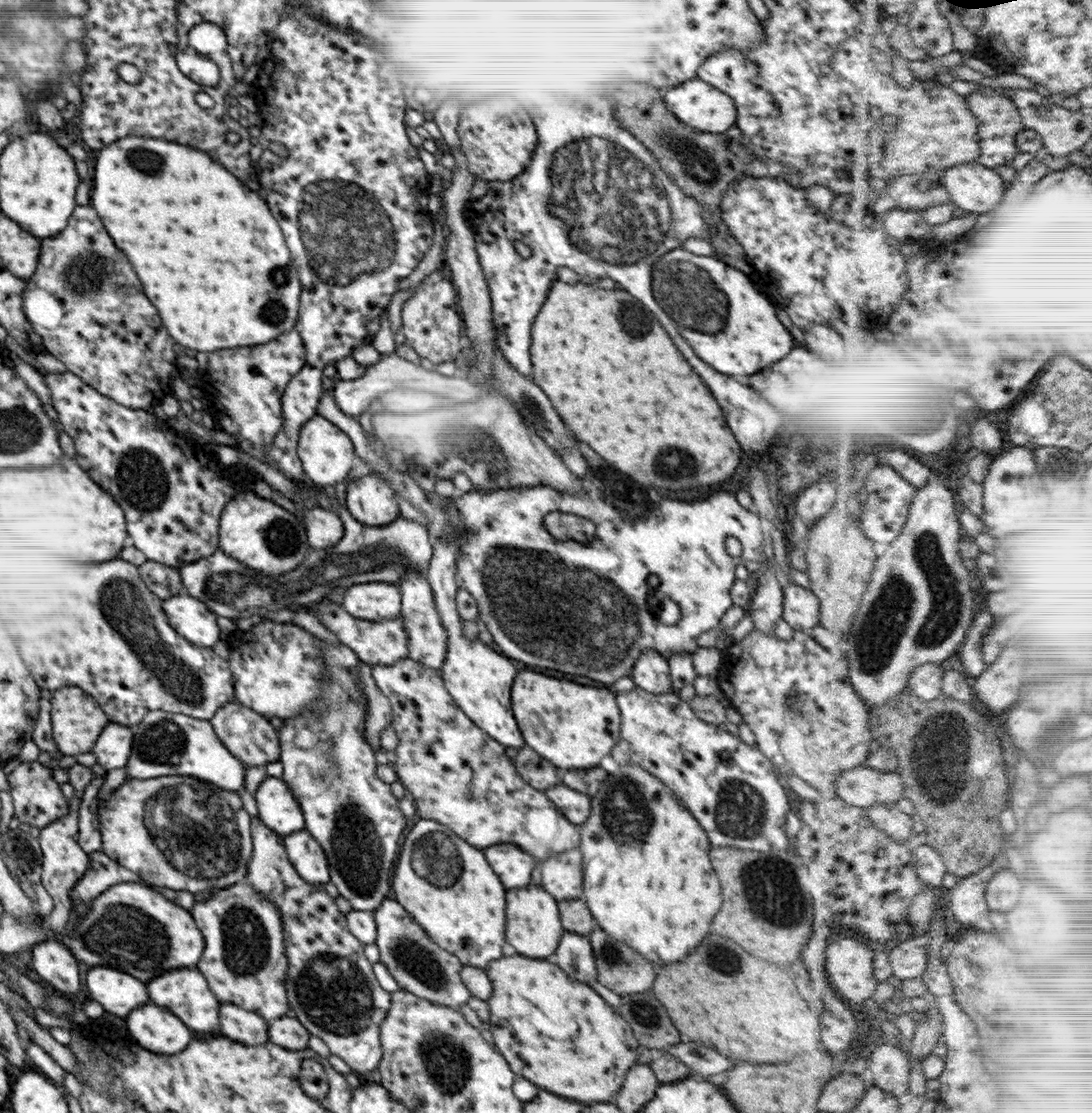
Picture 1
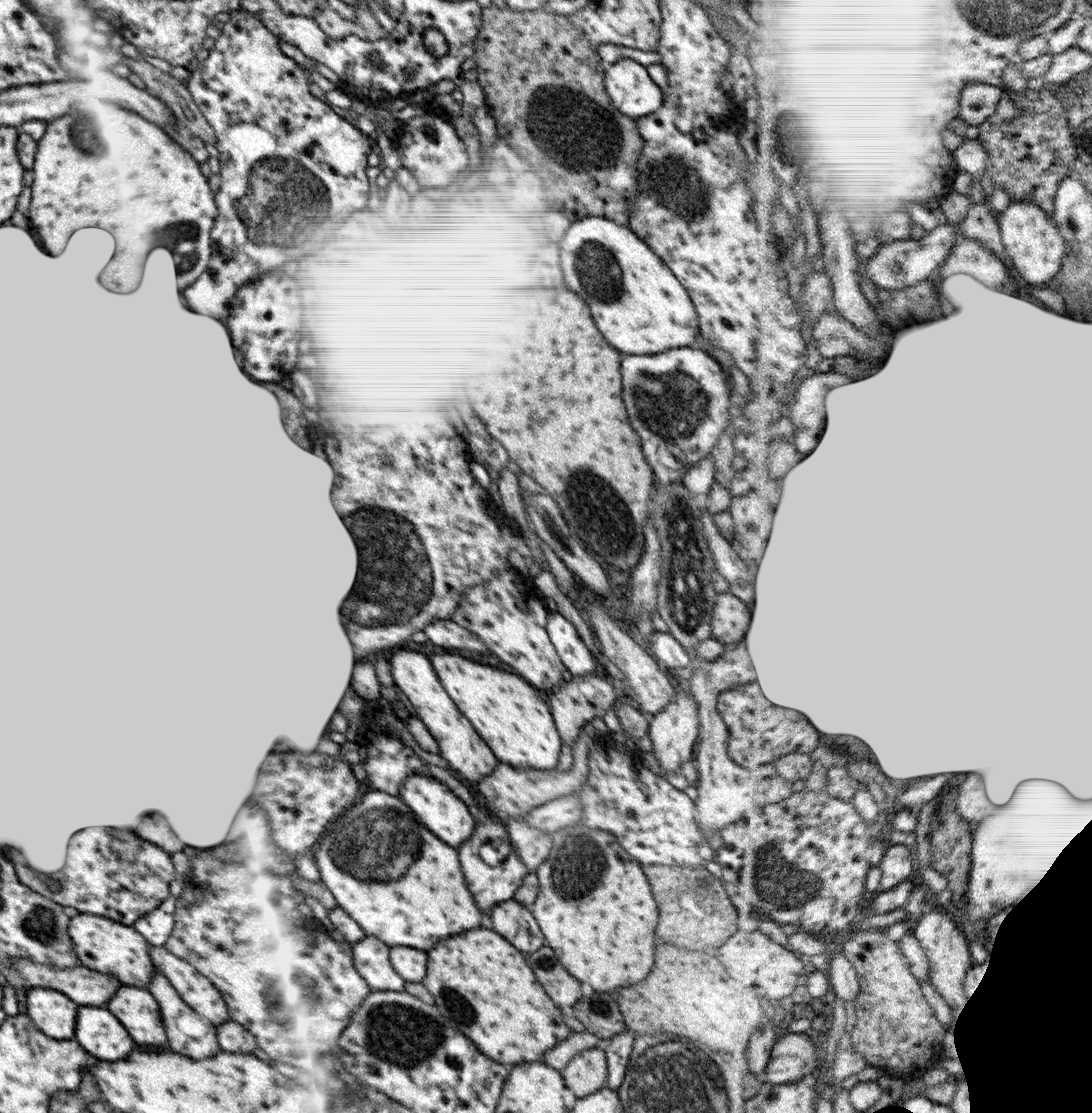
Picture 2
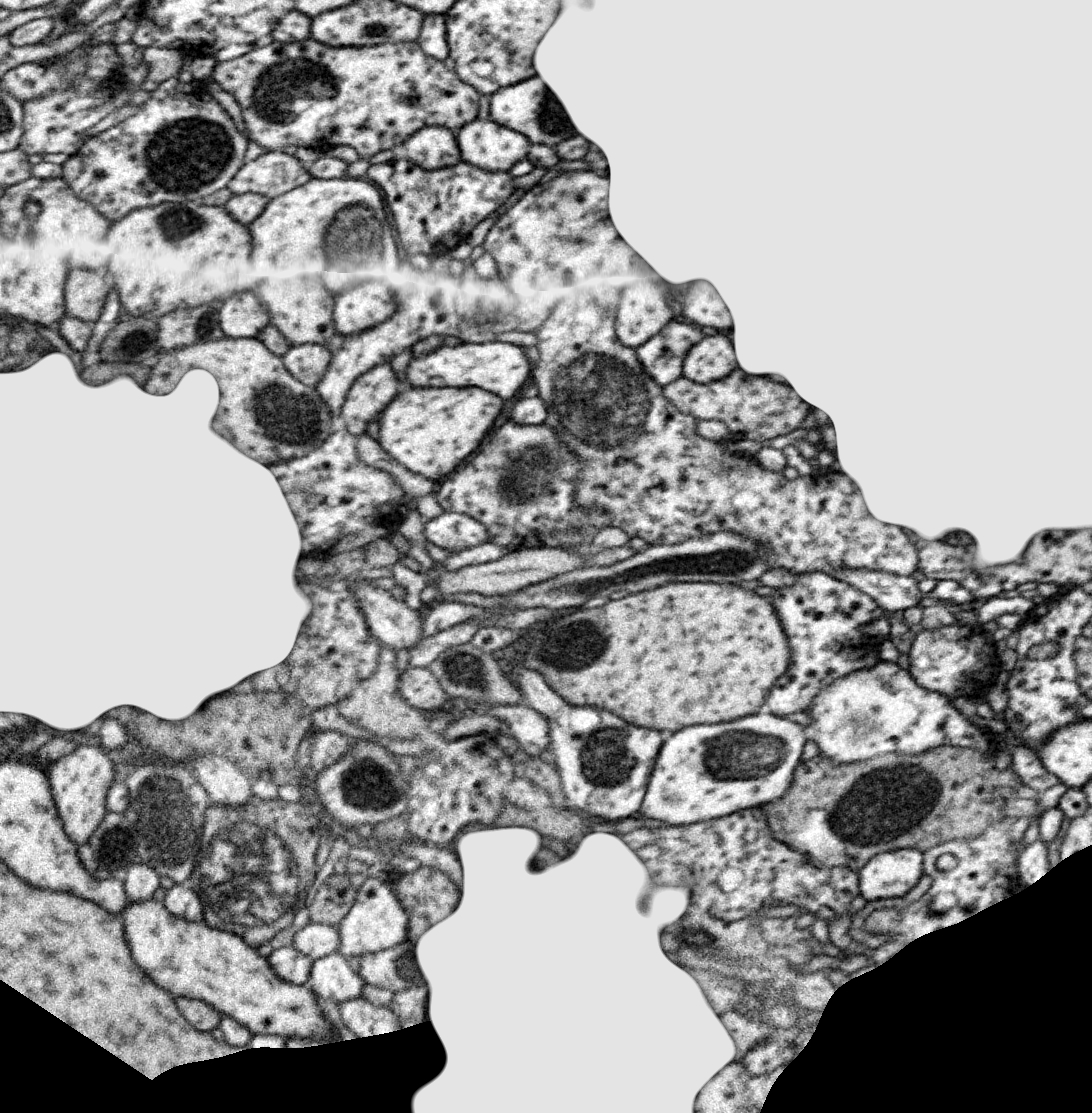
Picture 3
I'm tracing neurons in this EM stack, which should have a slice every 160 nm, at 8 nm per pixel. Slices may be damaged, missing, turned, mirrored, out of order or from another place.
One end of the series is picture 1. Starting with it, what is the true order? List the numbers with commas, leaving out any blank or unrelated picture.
1, 3, 2

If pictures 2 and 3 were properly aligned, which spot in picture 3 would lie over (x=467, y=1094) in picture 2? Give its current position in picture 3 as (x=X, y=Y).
(x=108, y=181)

